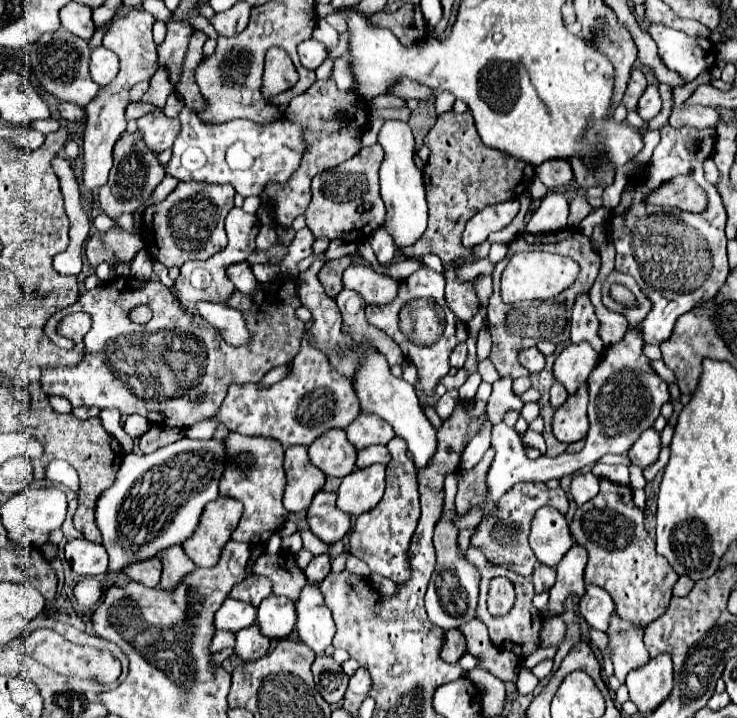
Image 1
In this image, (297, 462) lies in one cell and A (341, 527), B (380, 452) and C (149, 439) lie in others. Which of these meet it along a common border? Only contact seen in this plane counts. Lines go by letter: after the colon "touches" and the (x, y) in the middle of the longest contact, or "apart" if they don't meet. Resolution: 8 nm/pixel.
A: touches (313, 498)
B: apart
C: apart

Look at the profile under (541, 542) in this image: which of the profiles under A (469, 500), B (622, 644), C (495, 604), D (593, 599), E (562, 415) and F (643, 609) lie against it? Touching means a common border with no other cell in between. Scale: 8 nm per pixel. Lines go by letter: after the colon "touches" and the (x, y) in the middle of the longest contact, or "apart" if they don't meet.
A: apart
B: apart
C: apart
D: apart
E: apart
F: touches (571, 534)

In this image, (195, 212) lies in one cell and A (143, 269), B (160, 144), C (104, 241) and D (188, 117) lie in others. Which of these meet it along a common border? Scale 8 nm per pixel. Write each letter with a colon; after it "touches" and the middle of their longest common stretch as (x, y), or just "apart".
A: touches (148, 254)
B: apart
C: touches (143, 241)
D: touches (210, 183)

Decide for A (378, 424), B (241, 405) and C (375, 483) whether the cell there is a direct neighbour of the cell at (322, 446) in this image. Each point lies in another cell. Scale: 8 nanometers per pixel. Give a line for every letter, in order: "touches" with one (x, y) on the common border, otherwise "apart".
A: touches (349, 441)
B: touches (324, 433)
C: touches (347, 474)

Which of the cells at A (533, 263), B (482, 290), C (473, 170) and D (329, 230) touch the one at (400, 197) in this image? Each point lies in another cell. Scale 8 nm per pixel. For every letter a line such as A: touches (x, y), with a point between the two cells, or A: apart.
A: apart
B: apart
C: touches (427, 213)
D: touches (378, 182)

